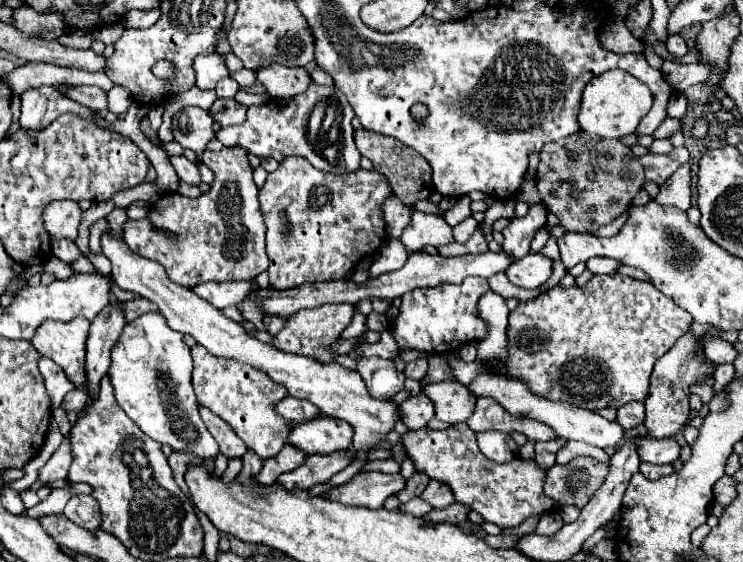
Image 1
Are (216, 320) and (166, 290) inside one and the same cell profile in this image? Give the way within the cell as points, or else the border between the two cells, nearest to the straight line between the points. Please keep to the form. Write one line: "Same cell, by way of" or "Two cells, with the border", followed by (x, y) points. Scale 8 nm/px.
Same cell, by way of (200, 315)

